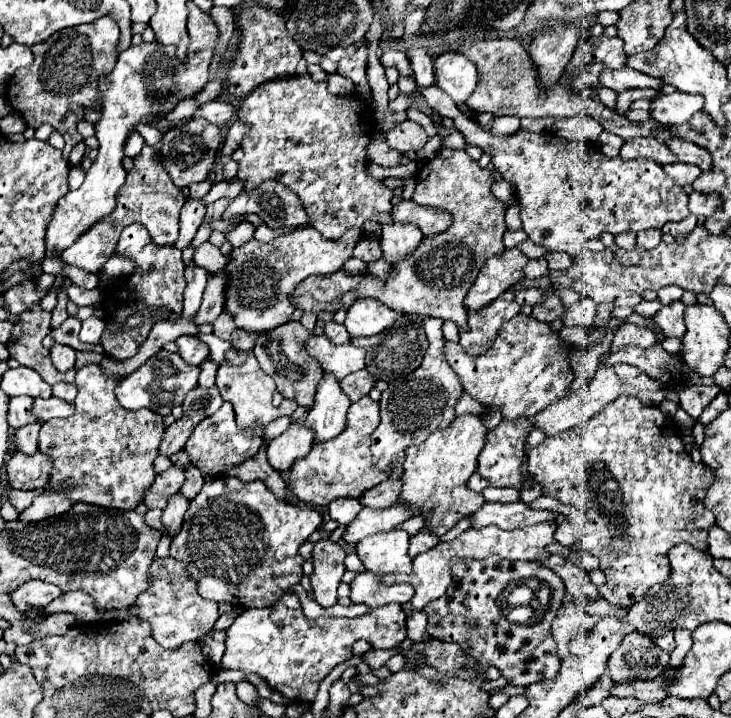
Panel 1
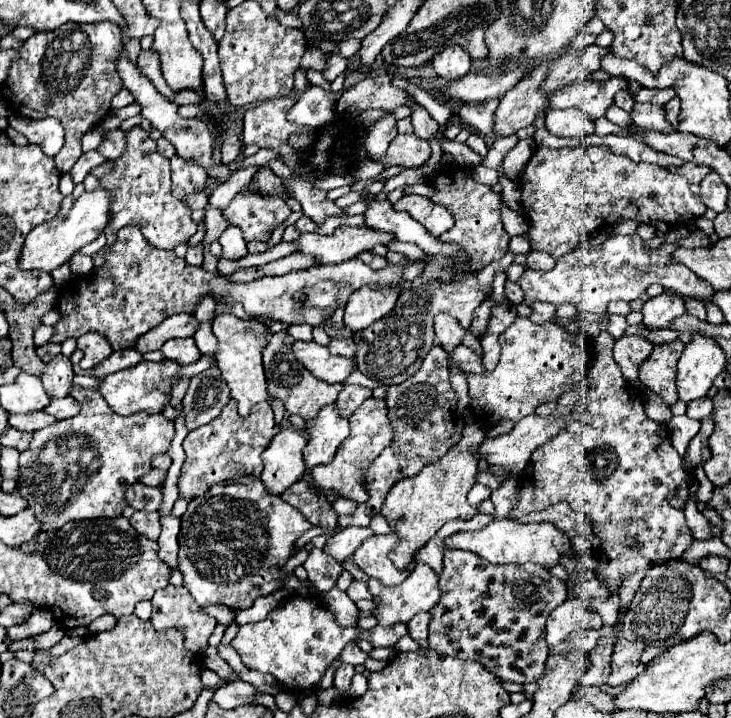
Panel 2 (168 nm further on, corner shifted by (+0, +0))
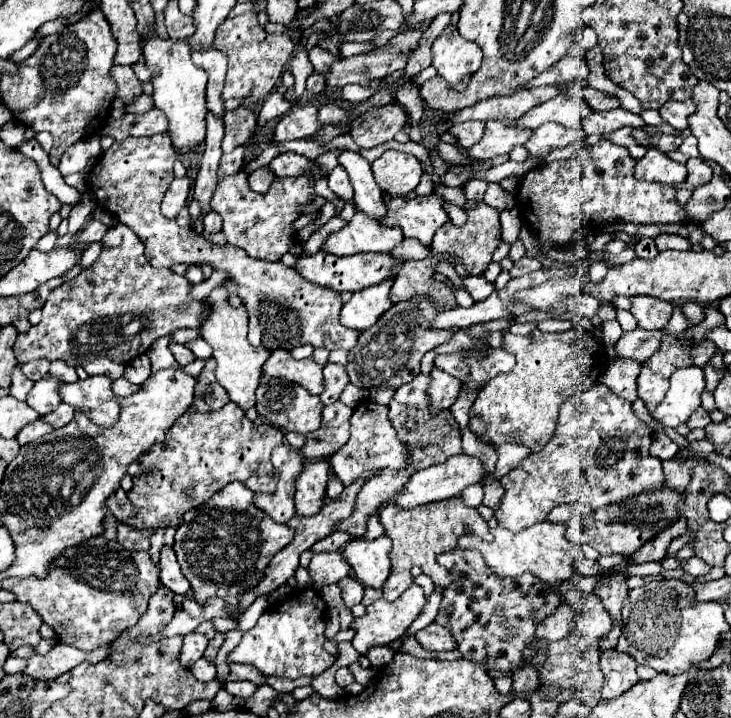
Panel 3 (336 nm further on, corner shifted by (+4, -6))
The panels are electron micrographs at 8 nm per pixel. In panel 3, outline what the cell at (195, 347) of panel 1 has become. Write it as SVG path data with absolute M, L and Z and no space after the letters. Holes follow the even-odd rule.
M170 343L170 351L172 351L172 355L174 355L174 359L178 361L180 367L186 367L188 363L192 363L192 361L196 359L194 353L192 353L188 347L178 345L178 343Z

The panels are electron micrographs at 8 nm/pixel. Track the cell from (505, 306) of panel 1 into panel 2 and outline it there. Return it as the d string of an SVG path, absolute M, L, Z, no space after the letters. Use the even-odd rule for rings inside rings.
M458 345L450 357L454 359L454 363L464 371L464 373L482 373L484 371L484 363L482 363L482 357L474 351L470 351L468 347L464 345Z

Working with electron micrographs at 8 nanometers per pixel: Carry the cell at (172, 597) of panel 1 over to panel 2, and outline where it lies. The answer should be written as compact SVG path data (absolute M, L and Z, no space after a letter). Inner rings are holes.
M166 585L164 589L158 589L154 593L150 621L158 633L164 633L164 631L176 627L184 635L186 647L192 649L194 653L204 653L204 649L208 647L208 637L212 635L212 631L216 627L216 619L208 617L208 613L200 605L196 605L196 601L188 593L188 589L186 587L174 587L174 585Z

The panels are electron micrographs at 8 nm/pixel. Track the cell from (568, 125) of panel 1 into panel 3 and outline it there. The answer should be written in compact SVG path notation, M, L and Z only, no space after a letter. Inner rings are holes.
M544 123L532 131L532 137L524 147L528 149L530 157L544 157L550 153L548 149L566 147L570 143L580 141L582 137L584 137L582 129L566 129L560 127L558 123Z

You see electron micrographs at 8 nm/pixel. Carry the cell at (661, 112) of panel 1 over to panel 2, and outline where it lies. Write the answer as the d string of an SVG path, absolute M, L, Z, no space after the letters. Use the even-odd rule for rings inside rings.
M636 103L632 109L632 121L642 127L642 129L656 129L656 131L674 131L678 129L680 123L670 125L670 121L666 119L666 107L658 105L658 103Z

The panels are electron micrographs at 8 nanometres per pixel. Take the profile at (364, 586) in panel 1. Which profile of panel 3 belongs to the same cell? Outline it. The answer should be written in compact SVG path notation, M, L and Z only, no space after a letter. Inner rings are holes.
M346 577L340 583L340 591L342 591L342 601L346 605L346 609L352 609L354 605L358 605L364 597L364 585L360 585L356 579Z

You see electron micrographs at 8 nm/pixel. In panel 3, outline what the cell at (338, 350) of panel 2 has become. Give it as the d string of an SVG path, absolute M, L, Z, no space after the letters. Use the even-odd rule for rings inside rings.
M328 363L324 367L324 391L320 393L320 399L324 405L332 405L340 399L340 393L348 385L348 375L344 365Z

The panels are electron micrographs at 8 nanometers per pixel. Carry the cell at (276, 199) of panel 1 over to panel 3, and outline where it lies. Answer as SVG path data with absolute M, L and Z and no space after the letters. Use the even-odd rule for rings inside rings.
M260 167L260 169L252 171L252 173L248 173L250 189L256 191L256 193L266 193L268 185L272 183L272 179L274 179L274 173L268 167Z

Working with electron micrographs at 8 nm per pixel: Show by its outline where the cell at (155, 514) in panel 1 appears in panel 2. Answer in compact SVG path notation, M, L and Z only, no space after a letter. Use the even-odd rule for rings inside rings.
M136 511L130 517L132 527L138 533L144 533L148 539L158 539L160 535L160 521L158 521L158 513L144 513L144 511Z

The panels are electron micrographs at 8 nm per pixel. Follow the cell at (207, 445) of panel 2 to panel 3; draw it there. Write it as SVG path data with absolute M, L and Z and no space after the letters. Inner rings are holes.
M228 403L224 409L212 415L200 415L188 409L164 435L162 443L156 443L148 455L142 455L138 463L148 469L144 475L136 475L128 499L136 505L136 515L126 525L140 531L152 531L166 527L178 527L184 521L184 513L204 505L216 491L224 489L232 481L244 483L254 493L274 493L278 475L270 463L272 451L284 443L284 433L268 423L254 427L246 419L244 411L236 403Z

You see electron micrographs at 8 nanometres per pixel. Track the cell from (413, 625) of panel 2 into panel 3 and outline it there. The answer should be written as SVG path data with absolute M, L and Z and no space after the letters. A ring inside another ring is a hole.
M432 623L426 629L418 631L416 639L428 651L454 651L456 649L456 639L452 639L452 633L438 623Z

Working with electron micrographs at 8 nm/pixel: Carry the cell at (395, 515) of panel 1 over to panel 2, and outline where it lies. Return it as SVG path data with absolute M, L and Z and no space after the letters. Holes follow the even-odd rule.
M346 527L328 539L328 543L324 545L324 551L330 553L336 561L344 561L360 547L360 543L364 539L368 539L372 535L374 533L370 527Z

